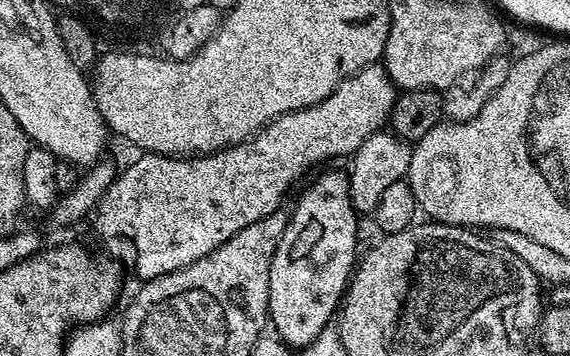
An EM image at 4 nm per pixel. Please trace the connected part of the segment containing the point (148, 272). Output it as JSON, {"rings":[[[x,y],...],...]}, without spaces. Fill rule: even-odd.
{"rings":[[[376,62],[355,72],[348,80],[342,80],[321,102],[296,112],[286,112],[284,116],[264,124],[242,144],[232,144],[230,148],[190,158],[143,152],[107,187],[93,220],[99,223],[101,231],[131,240],[135,247],[135,272],[140,281],[146,282],[173,270],[181,270],[205,258],[205,254],[217,250],[217,246],[229,242],[237,230],[245,230],[245,226],[253,226],[253,222],[261,222],[261,218],[280,211],[283,195],[314,164],[331,160],[334,156],[350,157],[365,138],[388,123],[396,97],[397,89],[391,75],[382,63]]]}

